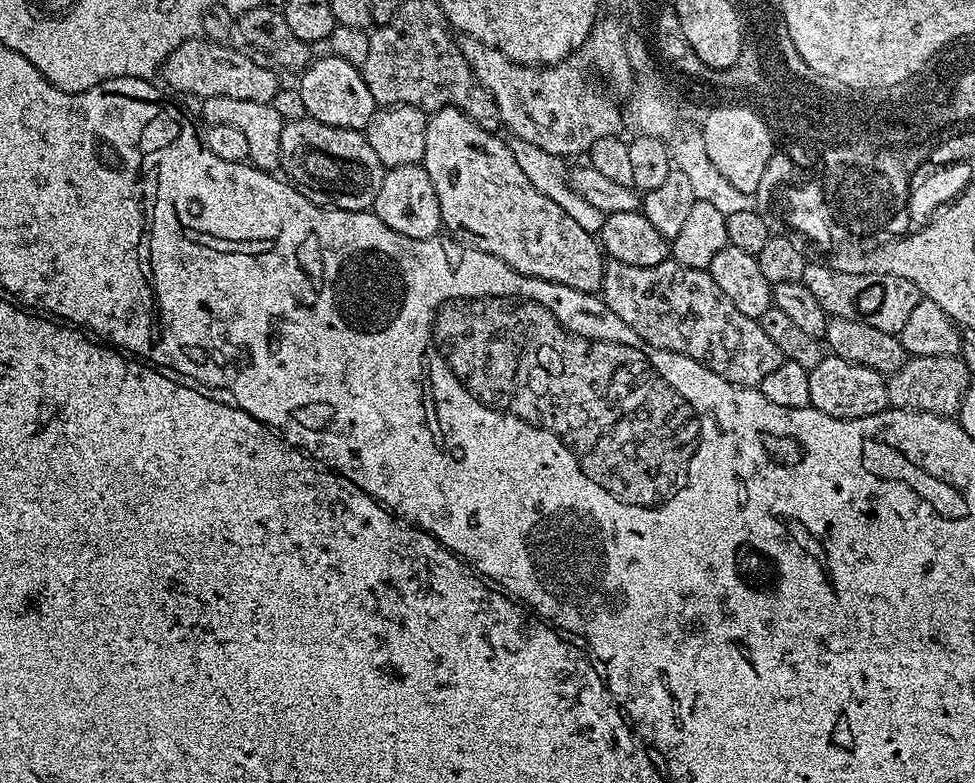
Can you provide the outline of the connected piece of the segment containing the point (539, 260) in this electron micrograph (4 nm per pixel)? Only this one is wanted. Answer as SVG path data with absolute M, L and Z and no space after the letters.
M443 108L429 115L426 154L422 163L426 174L430 174L430 182L434 182L434 194L438 194L443 227L449 228L452 231L449 233L461 244L506 262L506 266L518 270L518 274L558 282L570 286L570 290L599 293L604 287L606 257L597 237L582 230L561 206L534 188L508 149L507 139L500 138L497 133L482 130L480 124L474 123L457 108Z

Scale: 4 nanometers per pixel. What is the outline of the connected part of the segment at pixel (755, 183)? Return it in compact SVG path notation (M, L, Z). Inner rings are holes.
M744 111L716 112L708 120L707 145L708 152L711 152L710 162L714 162L718 174L722 174L730 186L735 186L739 192L754 194L758 190L762 174L772 158L774 145L768 141L768 134L755 115Z

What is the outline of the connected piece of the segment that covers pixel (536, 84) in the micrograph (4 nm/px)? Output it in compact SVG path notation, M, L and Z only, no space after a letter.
M601 19L592 27L592 32L586 38L584 45L579 52L571 58L552 64L549 68L531 68L525 64L519 64L513 60L508 60L502 50L494 50L477 40L467 38L459 41L460 53L466 58L466 62L472 67L473 74L478 78L478 82L498 102L498 112L500 114L501 125L513 136L517 136L525 142L530 142L533 146L538 146L546 154L556 155L563 158L570 156L580 156L588 154L591 148L600 138L615 136L620 132L624 120L620 117L620 112L600 93L598 85L592 81L592 76L588 71L597 68L610 83L616 88L624 88L634 80L633 64L626 58L626 38L627 31L625 25L620 25L616 20Z

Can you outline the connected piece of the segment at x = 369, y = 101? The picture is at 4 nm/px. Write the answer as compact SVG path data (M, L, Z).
M331 54L313 59L312 63L299 73L298 87L306 102L306 110L311 119L326 122L326 126L349 128L355 132L367 129L372 121L378 105L374 102L374 94L366 87L361 69L350 62L342 62L342 58Z

